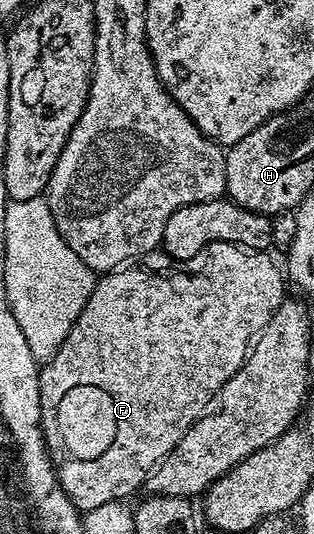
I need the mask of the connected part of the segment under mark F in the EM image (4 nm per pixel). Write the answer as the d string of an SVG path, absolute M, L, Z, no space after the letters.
M218 241L207 246L202 258L203 269L195 269L192 273L187 270L186 264L172 259L168 253L156 251L147 253L144 257L136 257L134 261L118 269L104 272L96 280L81 315L77 315L77 323L73 323L69 335L65 335L65 343L61 343L59 350L39 371L39 426L43 428L43 441L46 442L47 451L55 463L59 487L65 495L69 495L76 509L86 511L93 507L101 507L101 503L123 501L130 493L142 490L147 484L147 476L157 468L160 461L167 458L173 447L177 447L177 443L189 431L189 427L208 412L219 390L242 367L252 345L258 341L259 333L269 323L279 304L285 300L285 273L280 266L279 269L275 266L271 255L270 252L261 249L246 249L243 245L236 245L234 241Z

